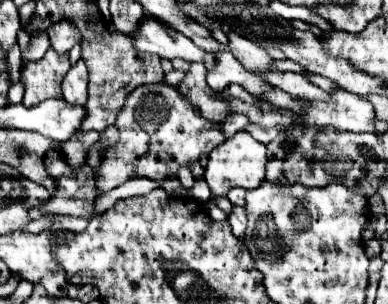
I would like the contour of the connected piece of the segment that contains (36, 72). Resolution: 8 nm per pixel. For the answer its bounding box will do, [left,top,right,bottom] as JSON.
[20,48,68,108]

